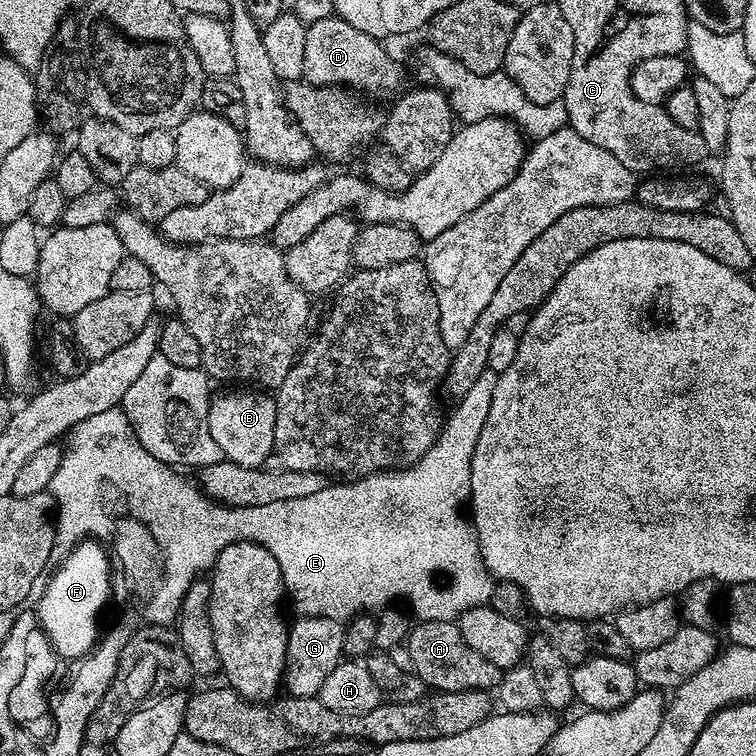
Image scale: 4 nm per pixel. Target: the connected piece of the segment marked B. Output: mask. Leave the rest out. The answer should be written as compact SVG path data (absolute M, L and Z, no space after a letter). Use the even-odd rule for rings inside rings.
M250 390L254 392L224 392L221 396L213 395L208 405L208 429L210 438L218 446L223 459L234 462L246 468L260 468L274 452L274 422L276 421L276 401L267 391Z

